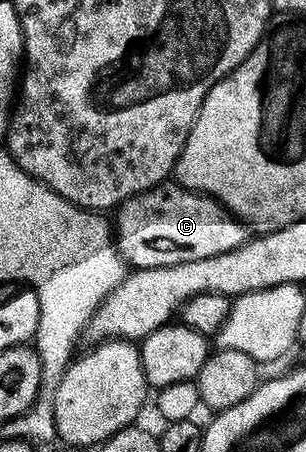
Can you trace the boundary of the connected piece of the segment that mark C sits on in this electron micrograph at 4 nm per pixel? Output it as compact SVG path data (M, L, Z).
M163 183L154 189L138 193L123 201L116 210L112 221L112 232L122 260L134 269L151 269L165 265L179 265L196 259L208 259L212 255L224 255L224 251L232 251L246 244L248 229L229 209L226 209L214 198L204 193L195 193L177 183Z

